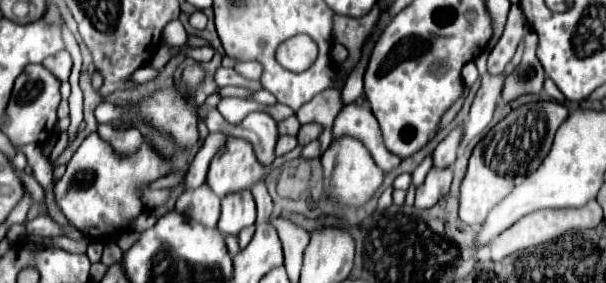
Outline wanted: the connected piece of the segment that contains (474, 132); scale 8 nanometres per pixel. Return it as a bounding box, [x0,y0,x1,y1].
[462,61,506,147]

